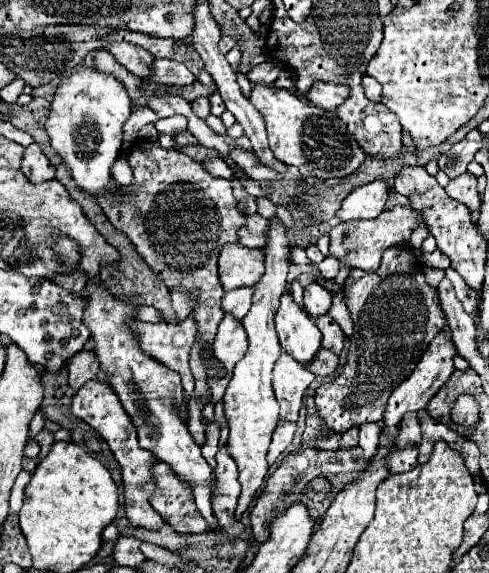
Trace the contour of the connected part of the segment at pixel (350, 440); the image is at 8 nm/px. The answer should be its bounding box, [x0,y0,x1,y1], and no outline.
[340,427,358,449]

